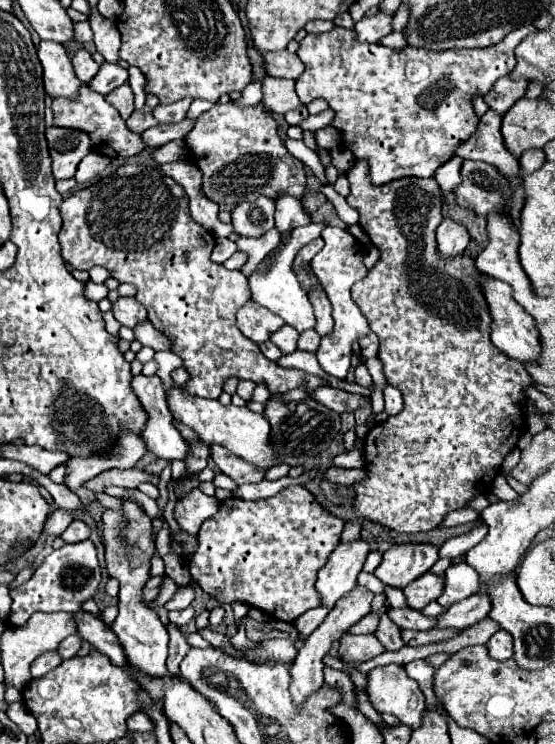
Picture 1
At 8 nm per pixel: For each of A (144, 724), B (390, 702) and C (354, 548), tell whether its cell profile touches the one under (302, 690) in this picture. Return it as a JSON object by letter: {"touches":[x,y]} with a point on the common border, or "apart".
{"A":"apart","B":"apart","C":{"touches":[344,596]}}

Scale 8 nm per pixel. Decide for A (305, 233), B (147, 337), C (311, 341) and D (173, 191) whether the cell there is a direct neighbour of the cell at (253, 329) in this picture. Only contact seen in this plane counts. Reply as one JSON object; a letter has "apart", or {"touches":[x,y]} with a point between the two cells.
{"A":{"touches":[268,309]},"B":"apart","C":"apart","D":{"touches":[239,329]}}

